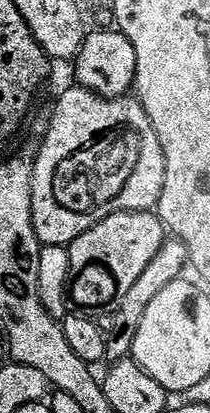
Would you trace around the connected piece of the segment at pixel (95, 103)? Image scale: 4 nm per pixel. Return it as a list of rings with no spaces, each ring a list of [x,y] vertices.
[[[72,86],[59,96],[55,109],[51,112],[51,121],[47,124],[47,133],[43,136],[43,145],[39,153],[33,156],[33,186],[31,187],[31,225],[35,227],[35,236],[40,245],[62,244],[69,246],[85,230],[97,226],[105,218],[115,212],[149,212],[158,205],[161,190],[165,186],[165,150],[161,150],[161,138],[157,138],[157,130],[153,130],[153,122],[149,122],[149,114],[139,105],[138,99],[126,96],[96,96],[88,88]]]

